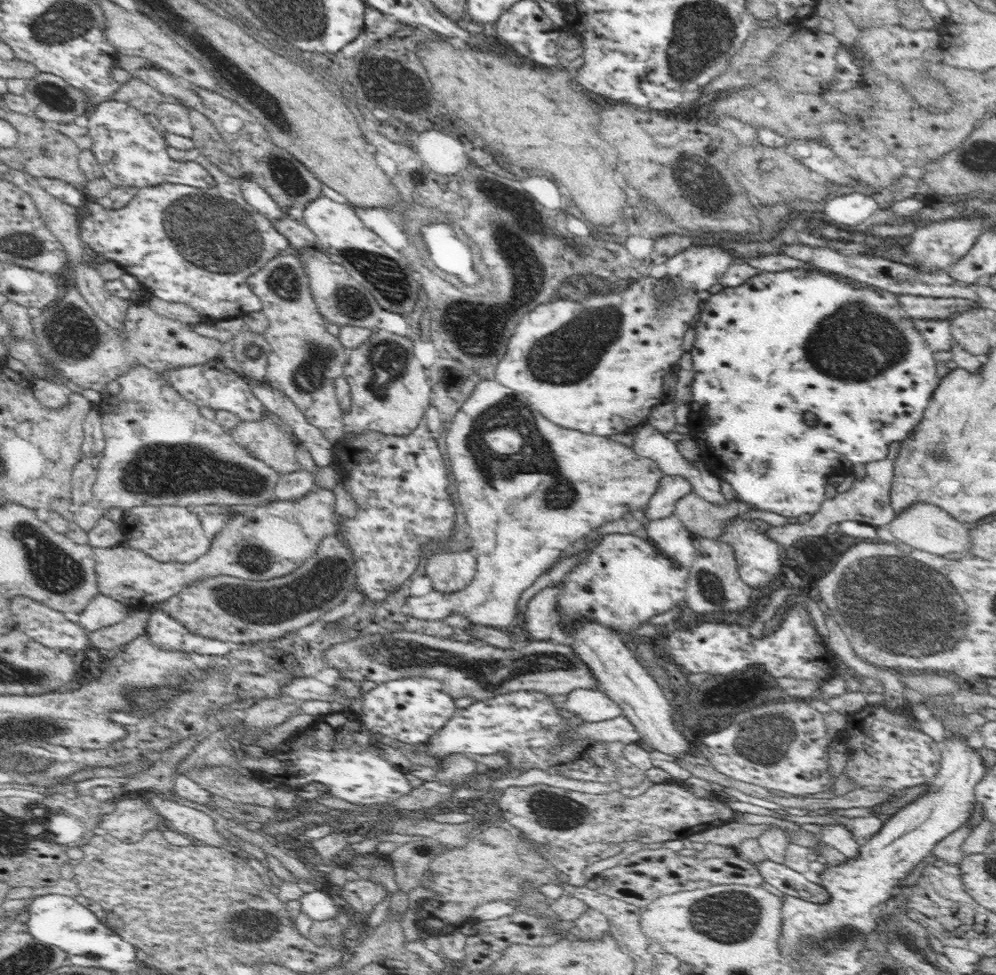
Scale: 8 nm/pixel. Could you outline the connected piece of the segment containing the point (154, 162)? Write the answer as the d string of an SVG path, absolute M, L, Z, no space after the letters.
M112 98L95 106L95 110L88 115L89 134L92 139L90 150L96 155L100 163L103 176L112 183L112 187L136 187L156 186L169 182L170 184L184 184L198 189L207 189L216 186L214 177L198 162L178 162L168 155L167 142L162 134L159 134L146 120L146 115L140 110L130 106L126 102Z

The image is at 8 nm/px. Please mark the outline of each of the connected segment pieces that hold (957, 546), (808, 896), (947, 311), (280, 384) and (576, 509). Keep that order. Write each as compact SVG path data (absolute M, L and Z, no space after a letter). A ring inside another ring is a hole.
M916 502L912 506L908 506L906 510L898 513L886 528L890 530L896 541L914 549L938 554L938 556L957 551L966 553L968 548L972 546L969 541L970 528L965 523L956 520L945 510L927 502Z
M767 858L764 862L752 865L766 883L785 895L814 904L827 904L831 900L829 893L822 886L809 882L803 874L788 868L784 863L780 864Z
M911 294L897 295L900 306L912 319L948 319L956 312L979 308L978 303L964 298L932 298Z
M283 252L248 276L247 283L262 301L262 311L268 319L264 337L271 352L266 382L284 392L307 417L310 425L316 426L333 446L342 442L346 436L344 414L336 397L334 380L343 376L349 354L338 336L334 337L326 329L326 321L310 293L308 276L300 259Z
M484 380L484 382L476 384L472 396L464 402L464 406L453 417L452 428L447 428L446 430L448 430L446 432L446 440L442 441L446 444L446 448L448 448L448 461L450 461L452 476L454 476L454 482L456 482L458 500L462 504L466 520L468 520L466 524L468 536L473 547L478 550L478 557L475 558L477 560L477 567L473 581L463 590L456 591L455 593L440 593L440 591L432 590L424 596L408 597L405 603L406 614L415 618L421 618L422 622L433 620L440 623L445 621L450 614L457 612L465 616L473 624L512 631L516 622L515 617L517 616L520 594L526 588L530 588L540 574L546 572L552 564L556 564L560 560L563 550L570 548L574 542L582 540L584 536L588 536L590 532L594 532L600 526L604 526L603 524L621 518L624 512L645 508L652 495L656 492L658 482L665 476L656 462L642 456L637 456L636 451L632 447L618 444L618 442L614 442L614 440L604 436L585 434L584 432L568 430L568 428L560 428L560 426L552 424L538 410L535 410L523 396L520 396L514 390L500 384L496 380Z

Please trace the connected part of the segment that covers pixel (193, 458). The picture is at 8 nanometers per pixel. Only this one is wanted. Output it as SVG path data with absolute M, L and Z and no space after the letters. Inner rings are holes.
M134 364L128 372L124 375L116 378L118 380L120 387L120 392L115 396L108 396L103 398L103 400L96 405L102 417L102 429L105 437L105 448L100 452L98 458L99 463L99 472L92 486L92 498L86 504L81 504L76 507L73 512L74 522L80 526L85 532L94 530L98 520L104 517L103 513L108 508L122 508L125 512L130 510L133 506L140 505L150 505L150 506L160 506L160 505L172 505L172 506L183 506L189 507L196 510L201 510L204 504L217 504L217 505L264 505L272 501L272 498L275 496L275 488L280 478L279 473L276 470L273 470L268 464L265 464L262 460L258 458L253 458L248 449L242 448L238 445L231 434L224 428L222 425L216 421L210 421L208 418L200 415L200 408L188 401L186 398L183 398L177 390L166 380L163 374L154 372L150 368L144 368L143 364Z

